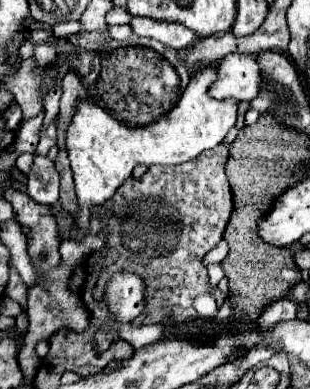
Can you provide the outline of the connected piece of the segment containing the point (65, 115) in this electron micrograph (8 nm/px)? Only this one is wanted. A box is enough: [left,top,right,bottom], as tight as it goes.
[59,71,85,121]

